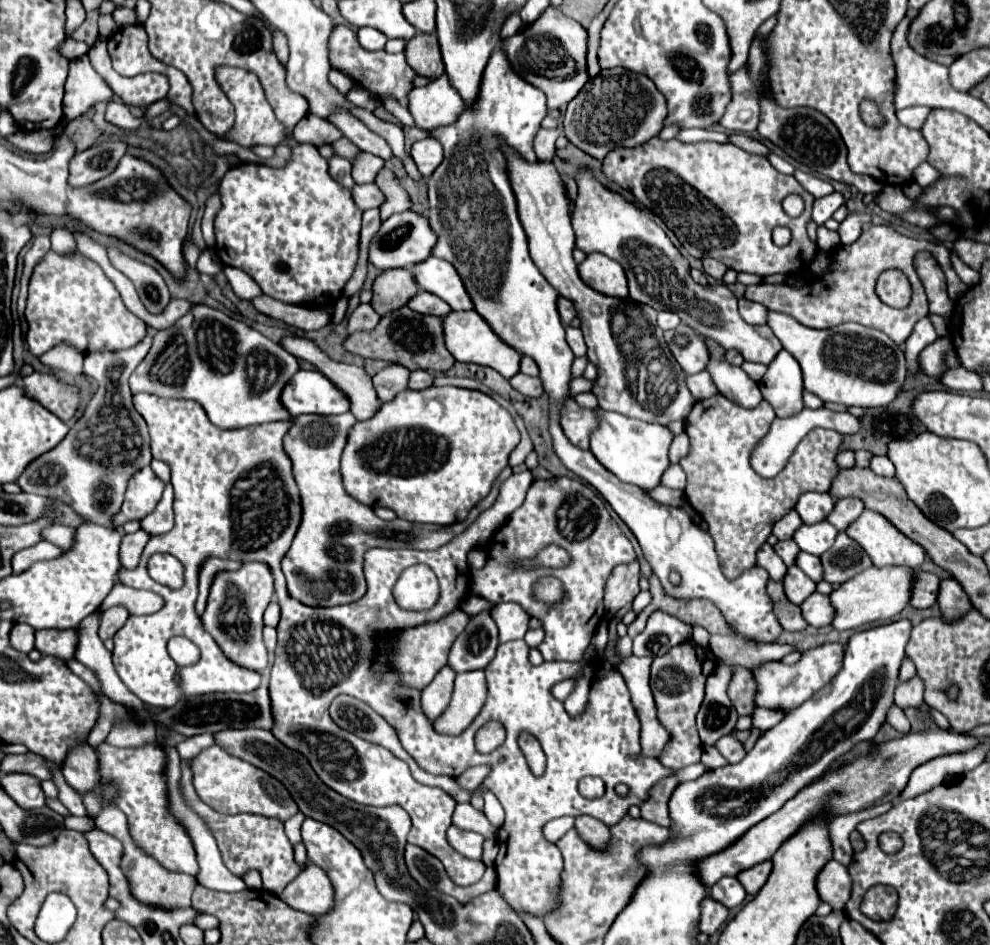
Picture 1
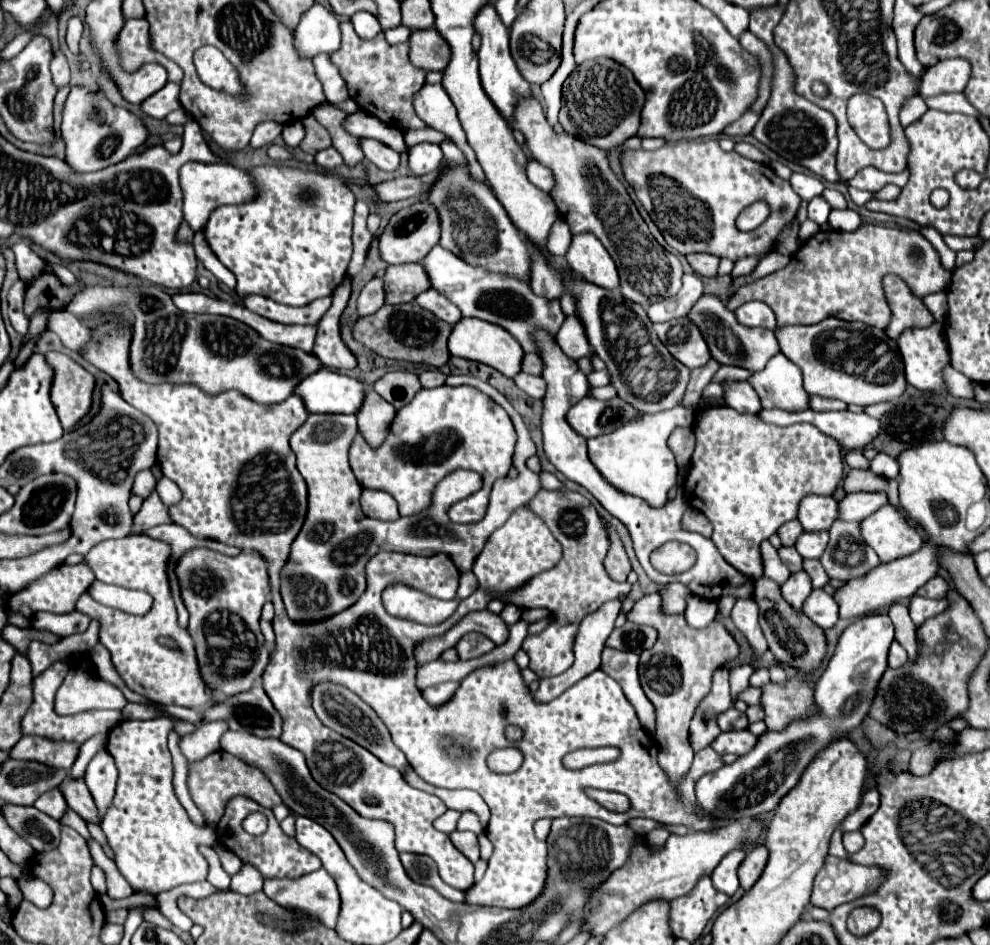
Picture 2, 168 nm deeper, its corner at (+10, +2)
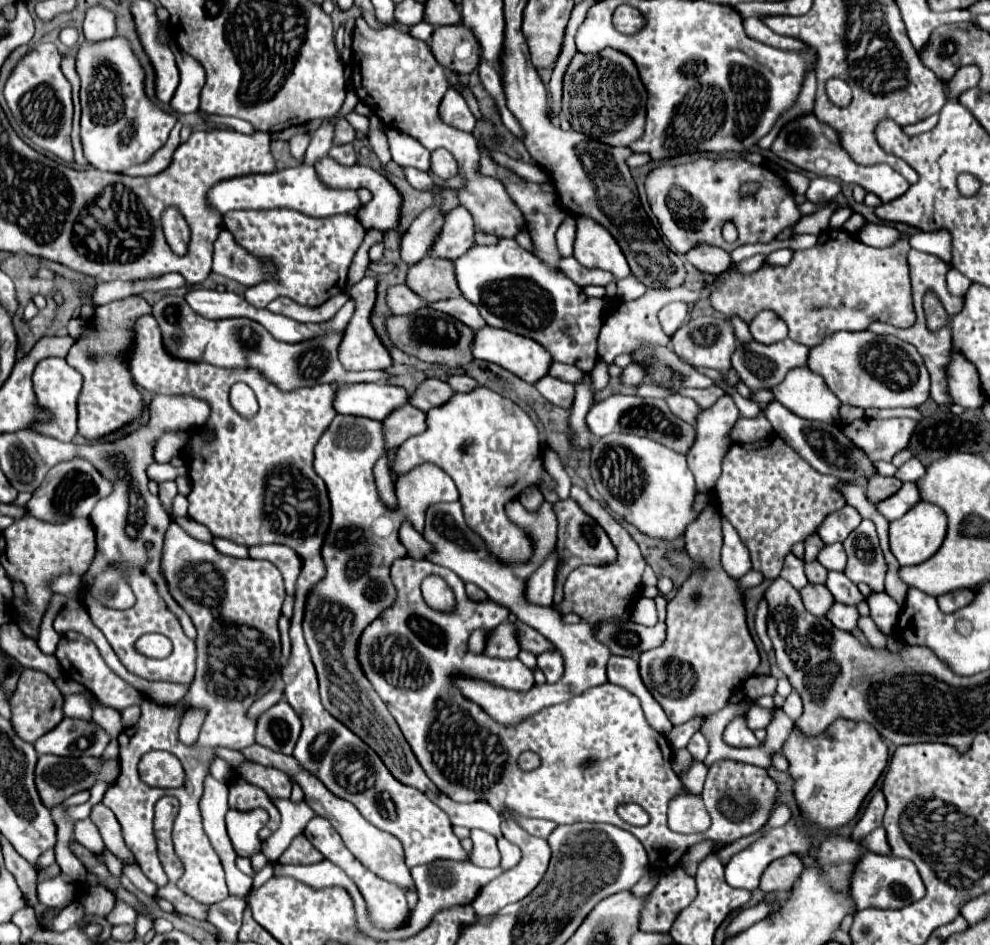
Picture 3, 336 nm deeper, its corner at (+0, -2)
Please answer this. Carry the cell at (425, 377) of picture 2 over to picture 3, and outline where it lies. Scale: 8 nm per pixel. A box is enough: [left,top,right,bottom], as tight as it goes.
[448,376,478,392]

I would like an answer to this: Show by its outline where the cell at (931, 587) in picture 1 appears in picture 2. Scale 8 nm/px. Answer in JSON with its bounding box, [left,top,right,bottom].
[916,576,948,598]

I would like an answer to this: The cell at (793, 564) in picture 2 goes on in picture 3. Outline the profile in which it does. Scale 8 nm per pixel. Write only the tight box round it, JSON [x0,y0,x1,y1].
[806,562,826,584]

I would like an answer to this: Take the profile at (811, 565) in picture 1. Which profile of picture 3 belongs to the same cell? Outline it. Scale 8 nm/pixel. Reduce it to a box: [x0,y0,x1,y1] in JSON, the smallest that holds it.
[826,572,864,606]

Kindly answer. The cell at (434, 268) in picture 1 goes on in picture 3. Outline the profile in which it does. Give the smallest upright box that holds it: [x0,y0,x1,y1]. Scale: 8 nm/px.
[454,240,608,372]

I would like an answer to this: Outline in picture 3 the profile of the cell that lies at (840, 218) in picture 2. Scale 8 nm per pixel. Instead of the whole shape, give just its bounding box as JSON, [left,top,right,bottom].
[860,222,900,248]

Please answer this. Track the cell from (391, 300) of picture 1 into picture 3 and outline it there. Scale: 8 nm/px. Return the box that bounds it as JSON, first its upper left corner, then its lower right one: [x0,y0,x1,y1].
[406,256,462,302]

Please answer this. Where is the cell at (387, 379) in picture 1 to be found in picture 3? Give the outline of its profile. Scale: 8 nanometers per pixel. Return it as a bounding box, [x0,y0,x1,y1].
[410,378,456,412]

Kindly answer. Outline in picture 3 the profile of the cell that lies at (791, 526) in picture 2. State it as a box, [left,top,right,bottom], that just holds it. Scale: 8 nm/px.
[804,534,824,562]

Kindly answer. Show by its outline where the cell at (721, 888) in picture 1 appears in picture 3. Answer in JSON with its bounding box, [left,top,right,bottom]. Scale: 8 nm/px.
[726,820,812,890]

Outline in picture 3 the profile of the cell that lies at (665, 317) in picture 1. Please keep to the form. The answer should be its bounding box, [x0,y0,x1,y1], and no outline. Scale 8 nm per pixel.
[660,302,688,336]

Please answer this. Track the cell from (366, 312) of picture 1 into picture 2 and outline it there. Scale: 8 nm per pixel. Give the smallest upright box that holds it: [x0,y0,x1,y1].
[356,278,384,318]

